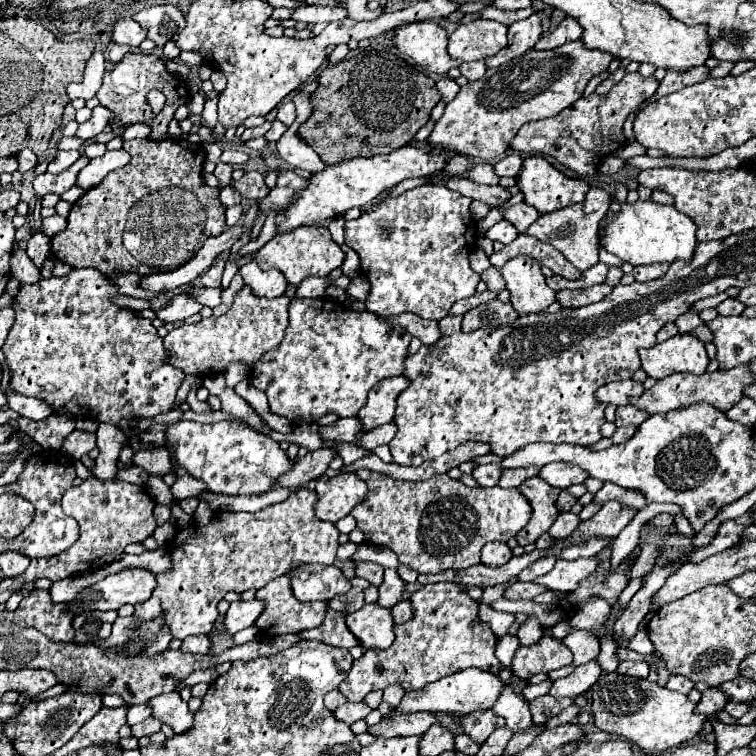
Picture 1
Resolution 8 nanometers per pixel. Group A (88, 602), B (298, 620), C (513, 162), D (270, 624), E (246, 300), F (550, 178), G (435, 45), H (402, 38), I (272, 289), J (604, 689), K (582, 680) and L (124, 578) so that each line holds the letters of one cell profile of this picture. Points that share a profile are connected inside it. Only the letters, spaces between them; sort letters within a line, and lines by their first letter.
A L
B D
C
E
F
G H
I
J
K

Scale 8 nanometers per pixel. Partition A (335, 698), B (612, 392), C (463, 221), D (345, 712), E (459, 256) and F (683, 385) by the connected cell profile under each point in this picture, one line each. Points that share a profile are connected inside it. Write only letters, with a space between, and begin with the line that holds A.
A
B
C E
D
F

